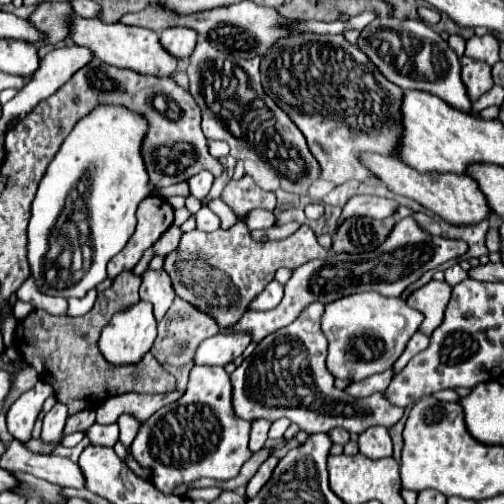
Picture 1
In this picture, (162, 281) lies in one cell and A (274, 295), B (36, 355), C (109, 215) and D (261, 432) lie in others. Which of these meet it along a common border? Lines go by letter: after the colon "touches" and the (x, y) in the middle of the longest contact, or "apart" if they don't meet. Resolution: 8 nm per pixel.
A: apart
B: touches (138, 288)
C: apart
D: apart

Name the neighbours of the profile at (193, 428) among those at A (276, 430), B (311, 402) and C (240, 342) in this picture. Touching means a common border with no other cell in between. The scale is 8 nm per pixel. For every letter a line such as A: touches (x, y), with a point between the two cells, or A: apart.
A: apart
B: touches (232, 402)
C: touches (209, 365)

